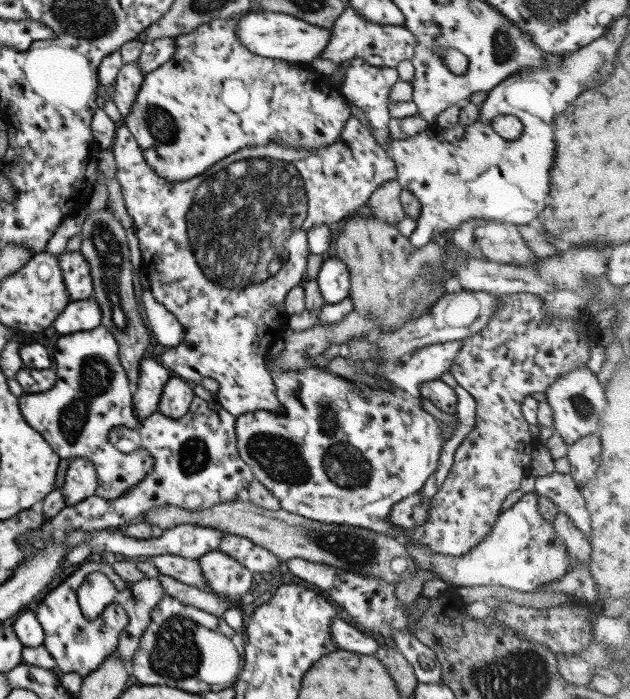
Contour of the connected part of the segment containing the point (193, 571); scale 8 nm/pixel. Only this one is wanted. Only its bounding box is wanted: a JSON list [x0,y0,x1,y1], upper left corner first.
[150,554,211,593]

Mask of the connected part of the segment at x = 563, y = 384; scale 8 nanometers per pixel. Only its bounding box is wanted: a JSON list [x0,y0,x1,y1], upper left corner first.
[544,368,605,446]

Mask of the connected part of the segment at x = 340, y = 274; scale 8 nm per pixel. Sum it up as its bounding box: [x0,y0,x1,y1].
[315,256,349,304]

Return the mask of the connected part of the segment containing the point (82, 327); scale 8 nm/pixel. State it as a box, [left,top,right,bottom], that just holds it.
[53,297,100,335]

